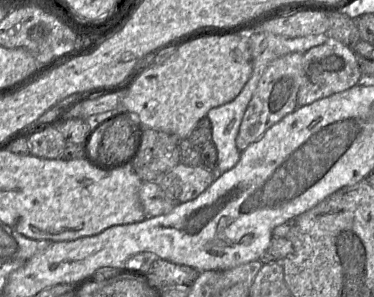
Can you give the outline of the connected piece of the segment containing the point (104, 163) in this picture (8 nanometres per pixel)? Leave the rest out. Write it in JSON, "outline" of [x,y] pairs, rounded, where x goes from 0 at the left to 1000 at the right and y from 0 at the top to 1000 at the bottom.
{"outline":[[[324,377],[251,431],[238,515],[270,566],[337,556],[364,519],[374,465],[377,414],[366,391]]]}

